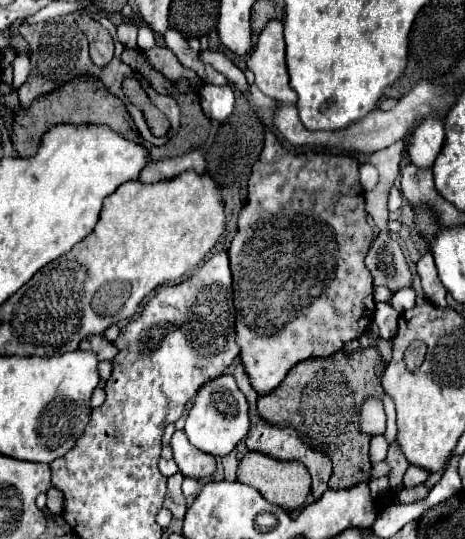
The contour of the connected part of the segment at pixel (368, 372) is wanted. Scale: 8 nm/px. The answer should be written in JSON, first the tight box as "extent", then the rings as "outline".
{"extent":[259,348,385,490],"outline":[[[365,348],[361,352],[355,354],[345,354],[345,352],[337,352],[329,358],[307,358],[303,362],[299,362],[297,366],[293,366],[293,370],[289,370],[289,374],[285,376],[285,380],[267,396],[259,396],[259,414],[265,422],[269,424],[283,424],[283,426],[291,426],[295,430],[299,430],[299,436],[303,438],[303,442],[307,442],[311,448],[315,448],[317,452],[323,452],[331,458],[333,462],[333,476],[329,480],[329,488],[333,490],[343,490],[349,486],[355,486],[359,482],[365,482],[371,478],[371,460],[369,460],[369,440],[371,436],[365,436],[359,426],[357,426],[357,414],[361,416],[361,412],[357,412],[361,408],[361,402],[365,398],[379,398],[383,400],[383,388],[381,388],[381,376],[377,376],[375,366],[377,364],[385,364],[381,352],[377,348]]]}

